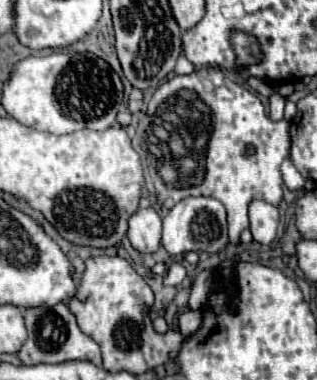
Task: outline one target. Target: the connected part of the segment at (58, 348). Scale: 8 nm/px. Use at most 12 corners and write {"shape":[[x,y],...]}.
{"shape":[[66,304],[20,308],[22,364],[102,364]]}

